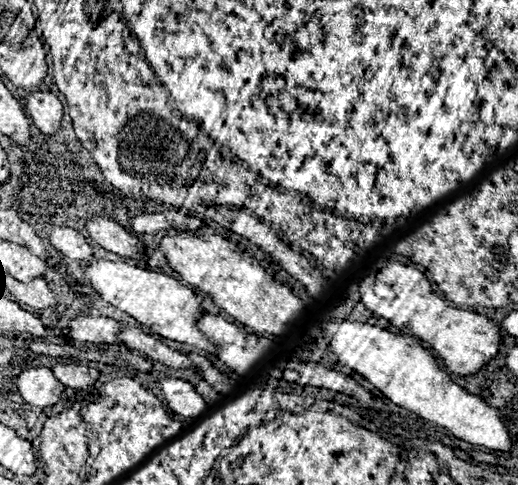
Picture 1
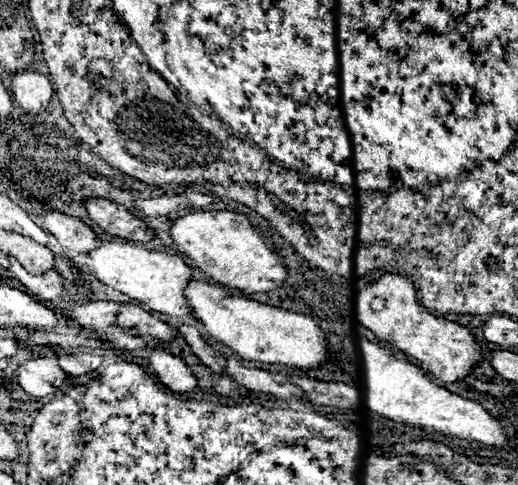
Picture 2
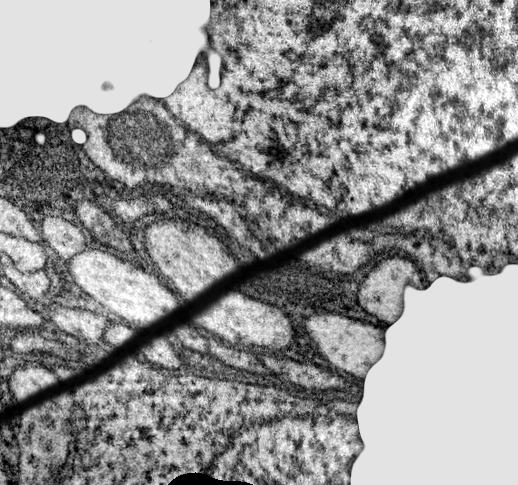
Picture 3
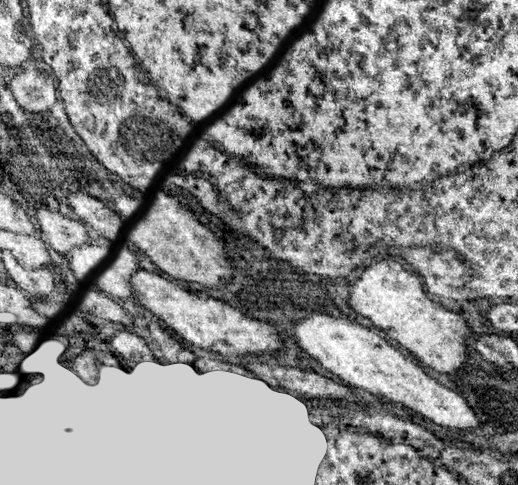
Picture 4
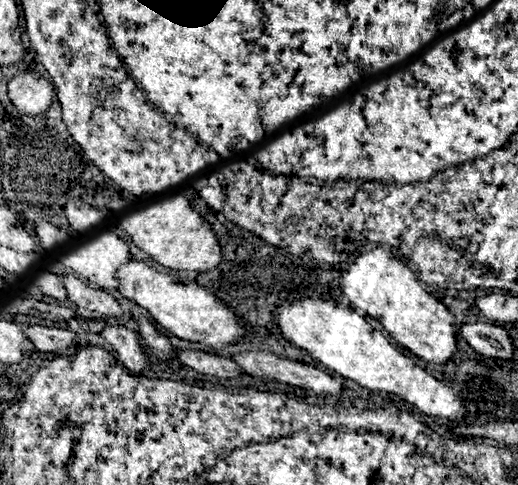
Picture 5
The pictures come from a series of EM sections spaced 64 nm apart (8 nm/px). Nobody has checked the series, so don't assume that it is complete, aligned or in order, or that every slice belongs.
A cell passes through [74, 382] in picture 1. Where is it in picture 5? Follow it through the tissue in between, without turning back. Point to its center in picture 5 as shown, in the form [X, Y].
[45, 340]

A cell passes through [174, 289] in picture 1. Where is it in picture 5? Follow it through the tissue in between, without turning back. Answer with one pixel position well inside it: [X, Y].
[94, 252]

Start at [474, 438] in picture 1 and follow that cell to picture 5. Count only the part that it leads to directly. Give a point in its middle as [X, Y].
[346, 343]

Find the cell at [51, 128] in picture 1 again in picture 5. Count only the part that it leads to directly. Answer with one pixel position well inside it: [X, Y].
[32, 94]

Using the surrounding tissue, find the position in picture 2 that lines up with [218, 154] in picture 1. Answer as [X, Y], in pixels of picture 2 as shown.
[238, 137]

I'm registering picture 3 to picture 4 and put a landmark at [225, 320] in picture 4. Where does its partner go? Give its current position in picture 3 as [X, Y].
[228, 305]

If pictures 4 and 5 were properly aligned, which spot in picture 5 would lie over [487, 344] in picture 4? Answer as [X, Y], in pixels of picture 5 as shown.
[481, 337]

